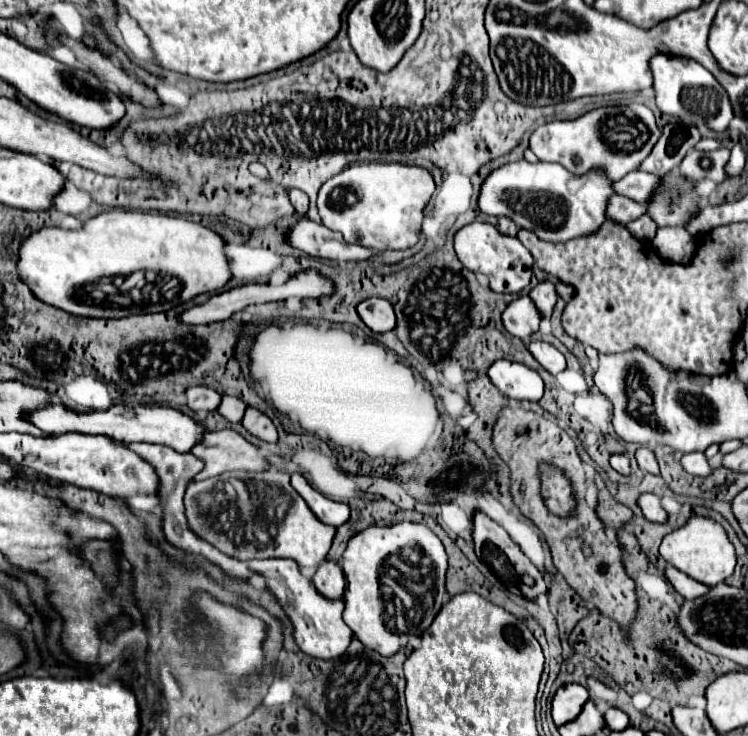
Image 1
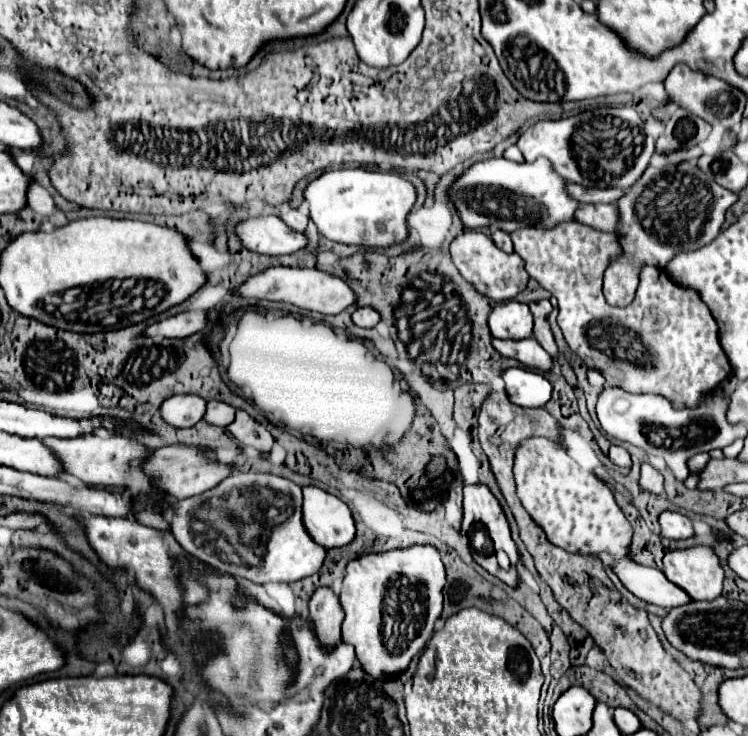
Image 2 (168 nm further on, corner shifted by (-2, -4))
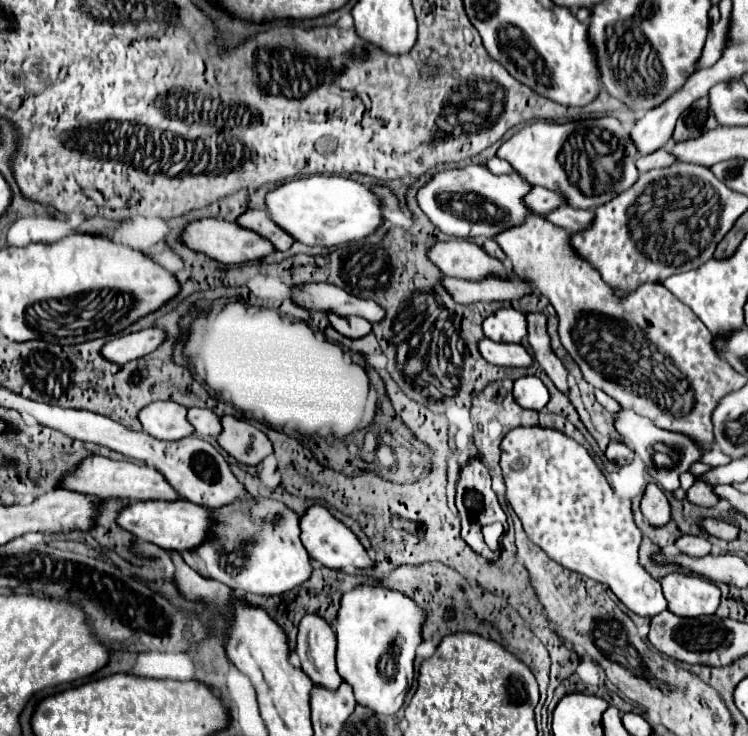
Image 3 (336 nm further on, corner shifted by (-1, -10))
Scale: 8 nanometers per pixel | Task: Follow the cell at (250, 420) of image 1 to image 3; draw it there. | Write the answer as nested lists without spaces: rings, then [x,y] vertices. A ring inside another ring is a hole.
[[[223,416],[221,426],[223,430],[217,436],[217,444],[237,462],[255,466],[273,452],[269,438],[249,422],[237,420],[233,416]]]

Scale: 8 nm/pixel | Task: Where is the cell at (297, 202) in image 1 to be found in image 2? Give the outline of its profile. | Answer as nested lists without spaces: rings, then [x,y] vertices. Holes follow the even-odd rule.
[[[288,210],[288,212],[284,212],[282,220],[288,222],[288,226],[292,226],[292,230],[296,230],[296,232],[304,232],[306,224],[308,224],[308,216],[302,214],[300,210]]]

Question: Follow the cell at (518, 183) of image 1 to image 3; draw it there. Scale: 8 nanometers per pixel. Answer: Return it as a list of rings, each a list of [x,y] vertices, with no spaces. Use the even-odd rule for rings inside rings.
[[[473,164],[433,174],[431,180],[419,188],[417,204],[433,222],[433,226],[449,236],[493,238],[495,234],[521,224],[525,216],[531,214],[523,204],[523,196],[529,190],[531,186],[515,172],[509,176],[495,176],[485,166]]]

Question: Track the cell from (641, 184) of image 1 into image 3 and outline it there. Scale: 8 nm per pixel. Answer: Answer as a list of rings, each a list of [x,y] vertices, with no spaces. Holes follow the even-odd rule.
[[[533,186],[531,192],[527,194],[527,200],[523,200],[527,208],[531,208],[533,214],[537,216],[547,216],[551,210],[563,204],[563,196],[559,192],[549,192],[547,188]]]

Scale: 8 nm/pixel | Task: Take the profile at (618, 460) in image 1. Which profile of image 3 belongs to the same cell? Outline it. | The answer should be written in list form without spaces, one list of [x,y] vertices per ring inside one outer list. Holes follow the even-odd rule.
[[[611,440],[609,442],[609,446],[607,446],[607,450],[605,450],[605,456],[611,460],[611,462],[615,462],[615,464],[629,464],[631,460],[633,460],[633,456],[635,456],[635,452],[625,444],[625,442],[617,442],[617,440]]]

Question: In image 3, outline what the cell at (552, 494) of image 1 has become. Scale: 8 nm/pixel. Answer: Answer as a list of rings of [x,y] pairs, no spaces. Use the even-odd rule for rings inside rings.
[[[519,426],[507,432],[507,436],[503,438],[499,466],[507,486],[507,502],[519,516],[525,534],[531,538],[531,542],[543,548],[549,558],[573,572],[607,584],[611,592],[637,616],[653,618],[655,614],[667,610],[667,600],[663,598],[661,584],[651,578],[637,560],[641,530],[635,526],[631,500],[621,498],[613,492],[607,478],[597,468],[595,460],[581,444],[555,428]]]

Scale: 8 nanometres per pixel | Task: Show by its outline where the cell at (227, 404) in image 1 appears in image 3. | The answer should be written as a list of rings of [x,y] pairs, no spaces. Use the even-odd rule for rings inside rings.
[[[189,408],[187,412],[187,420],[191,422],[191,426],[195,428],[195,432],[199,436],[213,436],[217,438],[221,432],[221,424],[219,424],[219,416],[207,408]]]

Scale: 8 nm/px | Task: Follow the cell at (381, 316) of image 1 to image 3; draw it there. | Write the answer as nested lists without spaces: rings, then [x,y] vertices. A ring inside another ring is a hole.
[[[327,314],[327,318],[329,318],[329,324],[347,338],[363,338],[371,332],[371,324],[363,318],[341,318],[333,314]]]

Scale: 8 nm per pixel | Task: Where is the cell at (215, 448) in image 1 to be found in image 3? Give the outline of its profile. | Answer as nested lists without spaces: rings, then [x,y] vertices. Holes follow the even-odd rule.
[[[87,456],[81,460],[73,472],[63,474],[59,488],[73,490],[81,494],[101,496],[101,498],[127,498],[127,500],[175,500],[179,494],[167,484],[163,476],[151,466],[135,464],[135,462],[113,462],[103,456]]]

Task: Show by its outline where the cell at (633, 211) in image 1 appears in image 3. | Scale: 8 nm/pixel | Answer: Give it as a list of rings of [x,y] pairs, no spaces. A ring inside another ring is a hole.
[[[559,206],[553,212],[549,212],[545,218],[563,230],[579,232],[591,224],[593,210],[575,210],[571,206]]]

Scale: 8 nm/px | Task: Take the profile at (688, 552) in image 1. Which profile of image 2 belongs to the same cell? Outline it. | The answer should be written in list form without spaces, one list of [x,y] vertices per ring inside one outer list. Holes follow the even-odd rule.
[[[700,544],[666,552],[664,574],[668,574],[670,582],[684,588],[692,600],[714,600],[722,594],[724,568],[710,546]]]

